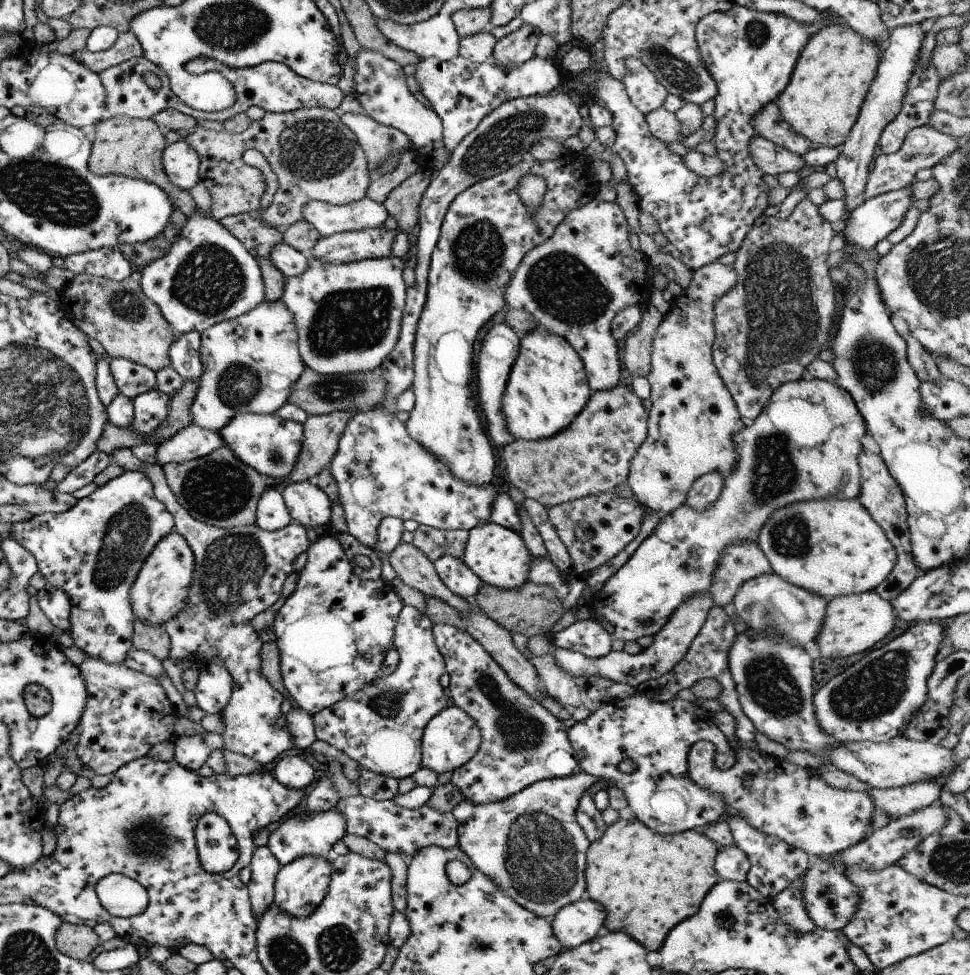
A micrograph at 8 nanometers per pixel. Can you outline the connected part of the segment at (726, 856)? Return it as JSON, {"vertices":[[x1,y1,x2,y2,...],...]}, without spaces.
{"vertices":[[737,845,721,848,716,856,716,862,714,862,716,874,722,881,744,882,747,880,750,867,748,855]]}

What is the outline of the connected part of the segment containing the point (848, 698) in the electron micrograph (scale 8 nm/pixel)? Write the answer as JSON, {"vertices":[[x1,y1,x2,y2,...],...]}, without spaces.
{"vertices":[[920,621,908,627,901,635,894,638,881,648,872,650,870,654,864,656,852,666,846,668,844,672,834,676,813,696,814,710,820,730,824,734,836,738,836,742,860,742,868,740,870,742,888,742,892,738,903,735,908,722,920,714,920,709,924,702,928,700,927,680,936,661,936,654,941,649,943,643,944,627,941,624,931,621]]}

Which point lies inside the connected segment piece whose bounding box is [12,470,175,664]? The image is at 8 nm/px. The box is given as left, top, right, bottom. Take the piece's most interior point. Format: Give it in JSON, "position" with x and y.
{"position":[93,552]}

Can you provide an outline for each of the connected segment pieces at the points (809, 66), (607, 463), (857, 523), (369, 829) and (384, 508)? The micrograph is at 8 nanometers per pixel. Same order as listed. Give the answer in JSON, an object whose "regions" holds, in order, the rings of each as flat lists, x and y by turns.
{"regions":[[[845,21,818,26,800,52,788,86,776,100,782,118,814,146,841,146,856,124,879,64,880,46,862,38]],[[616,385,612,387,612,390,592,392,588,402,586,402,586,406,584,406,580,411,580,414,574,418,572,424,566,426,562,432,544,438,544,440,517,440,507,444,504,447,504,466,506,466,505,480,507,481,507,487,516,486,516,488,526,496,526,499,534,498,534,500,538,500,538,502,540,502,542,506,546,506,546,508,564,504,564,502,584,498,586,496,614,491,616,486,627,482,628,475,630,474,630,462,632,462,632,458,636,456,636,452,638,452,638,449,642,446,644,440,648,438,649,412,645,410,642,401,643,400,638,398,638,396,636,396,636,394,634,394,634,392,627,386]],[[858,497,820,498,782,506,760,528,757,544,780,578,828,601,875,590,897,559,886,533]],[[362,794,340,799,337,808,346,820,348,834,364,836,382,850,396,852,404,855,406,859,426,846,452,848,458,845,458,822,453,813,442,814,426,805,410,810,398,806,394,799,377,801]],[[382,408,356,411,348,420,338,450,327,468,332,470,332,478,336,478,349,533,375,551,377,528,384,516,410,519,445,531,469,531,491,522,496,486,493,483,474,486,454,478,444,462,424,450,408,434,407,426,395,414]]]}

